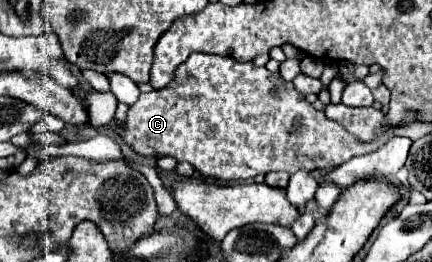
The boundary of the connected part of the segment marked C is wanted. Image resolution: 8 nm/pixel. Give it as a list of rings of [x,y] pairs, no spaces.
[[[193,52],[177,66],[173,80],[165,88],[141,94],[139,100],[129,106],[127,118],[117,122],[117,128],[111,132],[141,156],[171,156],[177,162],[189,162],[203,176],[219,180],[249,180],[273,170],[295,174],[301,168],[335,168],[353,156],[377,150],[377,146],[383,146],[389,140],[381,138],[381,142],[373,142],[373,146],[361,146],[361,142],[345,128],[315,110],[305,96],[295,90],[293,82],[285,82],[279,72],[269,72],[265,66],[255,66],[253,62],[237,62],[231,56],[203,52]]]

